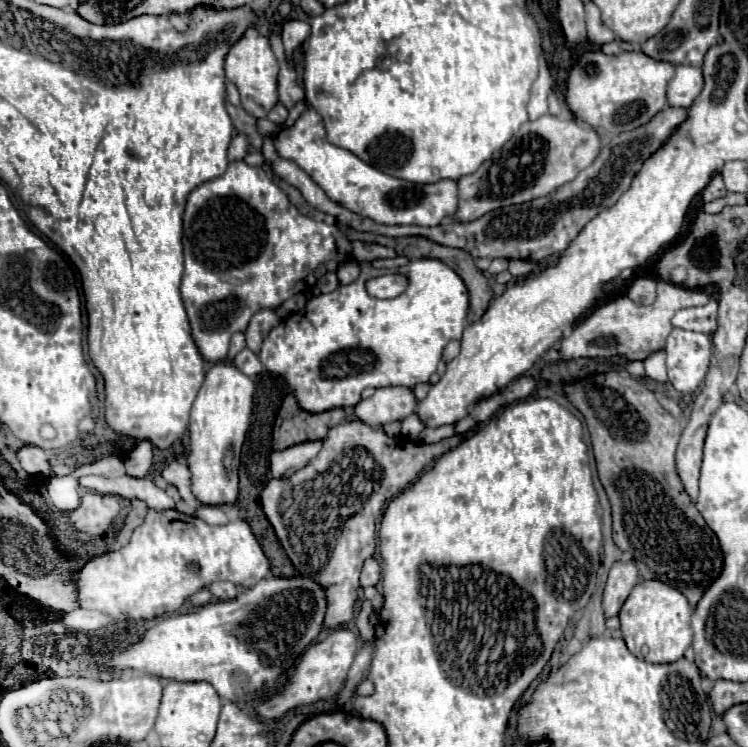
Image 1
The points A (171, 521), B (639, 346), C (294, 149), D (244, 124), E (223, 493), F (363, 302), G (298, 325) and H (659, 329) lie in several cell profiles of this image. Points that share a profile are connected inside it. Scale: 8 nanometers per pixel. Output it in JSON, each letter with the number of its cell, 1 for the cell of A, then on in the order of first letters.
{"A":1,"B":2,"C":3,"D":4,"E":5,"F":6,"G":6,"H":2}

